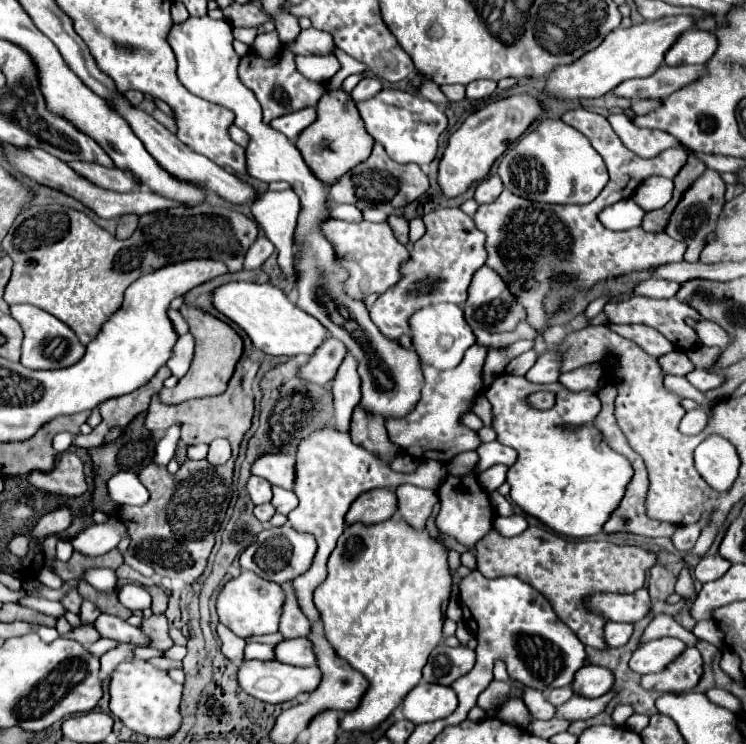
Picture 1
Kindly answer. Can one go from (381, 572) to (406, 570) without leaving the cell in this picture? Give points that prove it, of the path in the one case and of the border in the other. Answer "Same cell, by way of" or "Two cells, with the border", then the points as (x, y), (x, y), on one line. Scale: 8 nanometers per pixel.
Same cell, by way of (394, 570)

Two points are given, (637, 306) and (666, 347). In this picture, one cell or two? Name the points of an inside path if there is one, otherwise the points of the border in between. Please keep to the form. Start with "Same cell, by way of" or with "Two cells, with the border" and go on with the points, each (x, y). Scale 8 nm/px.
Two cells, with the border (608, 321), (613, 324), (644, 324), (653, 327), (654, 329), (660, 331), (662, 335), (665, 335), (674, 345), (676, 345), (677, 350)

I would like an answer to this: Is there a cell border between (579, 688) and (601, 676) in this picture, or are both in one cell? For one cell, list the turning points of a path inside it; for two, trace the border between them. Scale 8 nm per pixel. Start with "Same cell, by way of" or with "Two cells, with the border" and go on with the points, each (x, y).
Same cell, by way of (579, 683)

